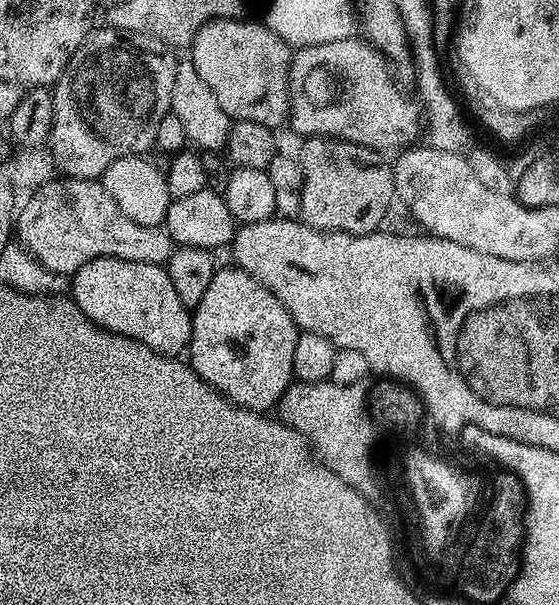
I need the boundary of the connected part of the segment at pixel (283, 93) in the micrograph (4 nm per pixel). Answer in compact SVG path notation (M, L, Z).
M217 18L201 26L191 43L191 61L232 121L252 120L277 130L288 121L291 48L264 21L245 21Z

